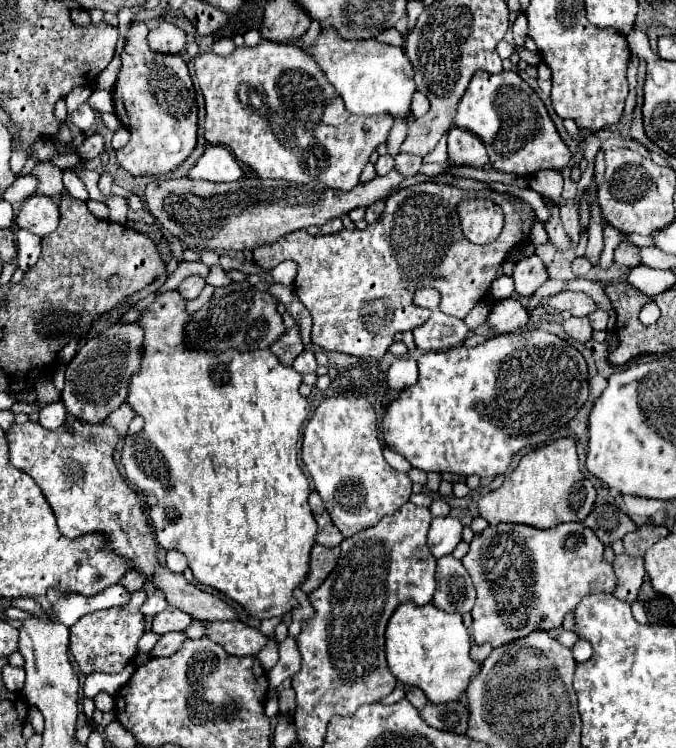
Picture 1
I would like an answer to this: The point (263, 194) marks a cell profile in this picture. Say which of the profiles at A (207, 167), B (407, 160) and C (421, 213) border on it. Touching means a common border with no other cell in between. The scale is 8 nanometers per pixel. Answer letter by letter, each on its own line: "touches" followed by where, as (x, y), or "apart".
A: touches (215, 181)
B: touches (399, 172)
C: touches (278, 238)

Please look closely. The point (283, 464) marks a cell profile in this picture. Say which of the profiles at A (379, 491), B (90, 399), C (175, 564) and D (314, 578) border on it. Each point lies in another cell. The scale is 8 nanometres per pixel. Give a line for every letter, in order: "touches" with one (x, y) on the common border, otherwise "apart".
A: touches (298, 449)
B: touches (140, 361)
C: touches (182, 552)
D: touches (309, 565)

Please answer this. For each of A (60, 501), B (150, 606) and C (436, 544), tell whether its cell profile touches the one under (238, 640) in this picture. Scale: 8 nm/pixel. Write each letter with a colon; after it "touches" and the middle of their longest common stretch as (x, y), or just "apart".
A: touches (219, 620)
B: apart
C: apart

